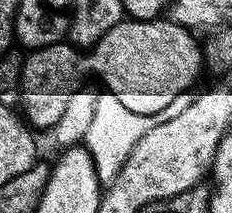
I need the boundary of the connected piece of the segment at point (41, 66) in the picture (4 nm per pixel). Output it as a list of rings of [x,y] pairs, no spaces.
[[[127,17],[119,21],[117,26],[111,27],[90,49],[82,50],[69,41],[62,41],[50,44],[49,47],[32,50],[24,58],[22,65],[20,102],[22,108],[25,107],[24,116],[34,130],[51,129],[52,125],[61,119],[70,96],[82,86],[84,82],[82,80],[89,75],[101,77],[106,92],[115,94],[132,113],[150,117],[160,116],[177,95],[188,92],[192,88],[191,85],[204,70],[202,46],[194,37],[197,38],[192,30],[167,17],[158,17],[152,21]]]

